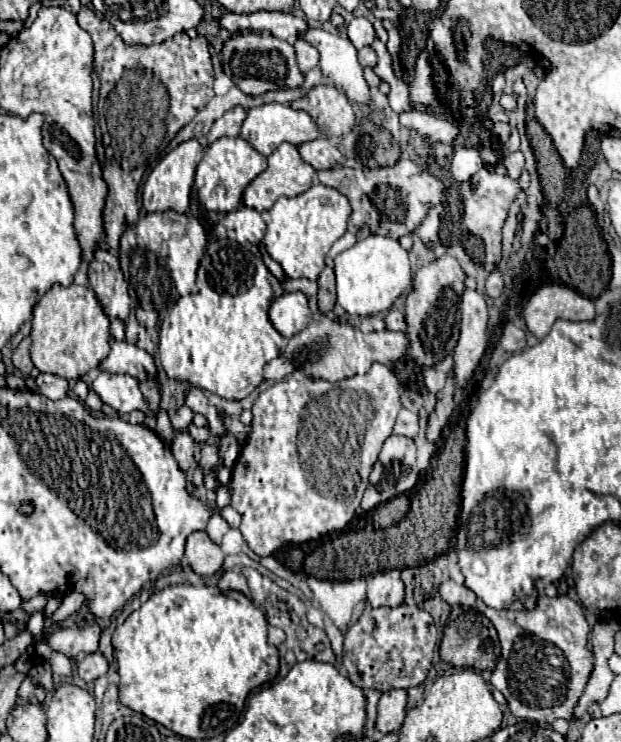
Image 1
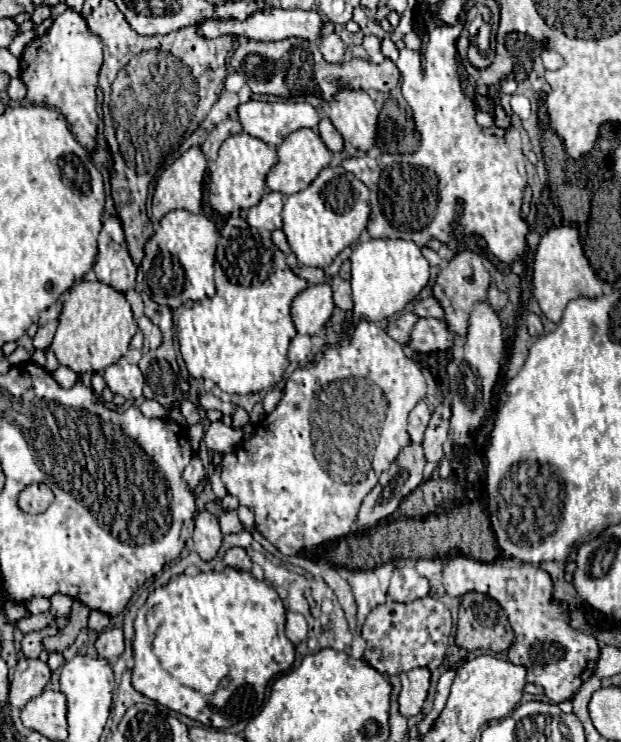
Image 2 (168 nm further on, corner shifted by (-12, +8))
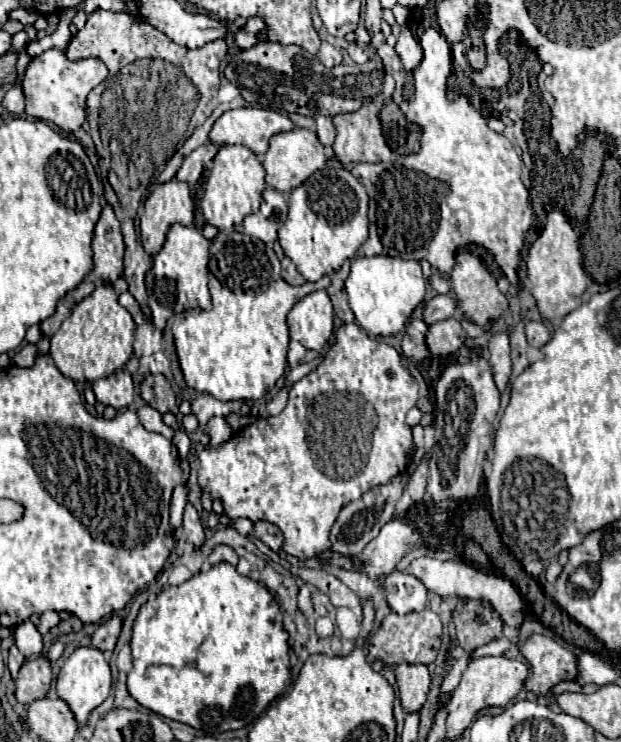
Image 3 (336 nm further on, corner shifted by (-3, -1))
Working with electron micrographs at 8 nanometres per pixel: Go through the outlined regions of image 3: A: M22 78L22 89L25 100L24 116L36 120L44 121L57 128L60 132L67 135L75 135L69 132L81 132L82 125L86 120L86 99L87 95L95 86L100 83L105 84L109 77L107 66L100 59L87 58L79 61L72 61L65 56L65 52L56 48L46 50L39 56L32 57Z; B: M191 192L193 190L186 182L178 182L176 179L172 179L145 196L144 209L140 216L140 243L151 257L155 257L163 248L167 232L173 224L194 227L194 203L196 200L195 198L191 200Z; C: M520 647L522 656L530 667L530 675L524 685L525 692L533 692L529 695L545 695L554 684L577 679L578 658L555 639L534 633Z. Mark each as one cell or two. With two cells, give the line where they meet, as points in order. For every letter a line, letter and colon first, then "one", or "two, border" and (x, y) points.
A: one
B: one
C: one

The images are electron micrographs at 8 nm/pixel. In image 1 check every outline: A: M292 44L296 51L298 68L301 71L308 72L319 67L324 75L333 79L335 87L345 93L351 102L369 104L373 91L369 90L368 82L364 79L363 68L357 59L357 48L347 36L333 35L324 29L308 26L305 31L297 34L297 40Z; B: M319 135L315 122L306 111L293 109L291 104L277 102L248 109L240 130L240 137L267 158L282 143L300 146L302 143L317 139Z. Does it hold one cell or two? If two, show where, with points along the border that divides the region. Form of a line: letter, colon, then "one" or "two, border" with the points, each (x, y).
A: two, border (297, 40), (301, 39), (309, 42), (319, 52), (319, 66)
B: one

